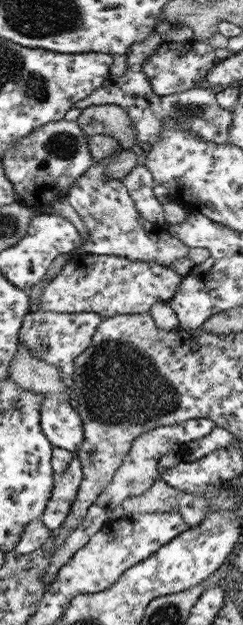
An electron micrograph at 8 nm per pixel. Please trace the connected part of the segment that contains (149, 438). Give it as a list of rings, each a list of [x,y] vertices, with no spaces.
[[[198,418],[184,420],[177,425],[166,425],[158,428],[153,428],[144,434],[141,434],[132,441],[130,450],[123,458],[121,465],[114,473],[112,480],[106,485],[102,494],[96,499],[96,504],[101,506],[106,514],[110,514],[113,508],[120,507],[121,502],[130,498],[130,496],[140,496],[146,492],[157,479],[159,475],[159,458],[167,452],[181,452],[182,446],[188,442],[200,440],[207,434],[210,434],[217,426],[208,418]]]

